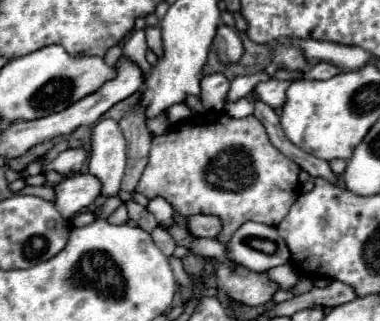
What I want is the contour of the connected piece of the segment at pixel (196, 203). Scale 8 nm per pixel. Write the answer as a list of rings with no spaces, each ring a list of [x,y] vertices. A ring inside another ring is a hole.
[[[210,111],[204,115],[194,115],[192,119],[152,139],[150,159],[138,181],[136,191],[146,195],[148,199],[154,197],[166,199],[174,207],[174,211],[178,211],[178,215],[182,217],[190,217],[198,213],[218,217],[222,221],[222,231],[218,233],[216,239],[226,247],[234,231],[246,221],[256,221],[276,227],[298,199],[300,193],[298,175],[300,175],[300,167],[270,143],[264,125],[254,115],[248,115],[244,119],[234,119],[224,111],[220,113]]]

